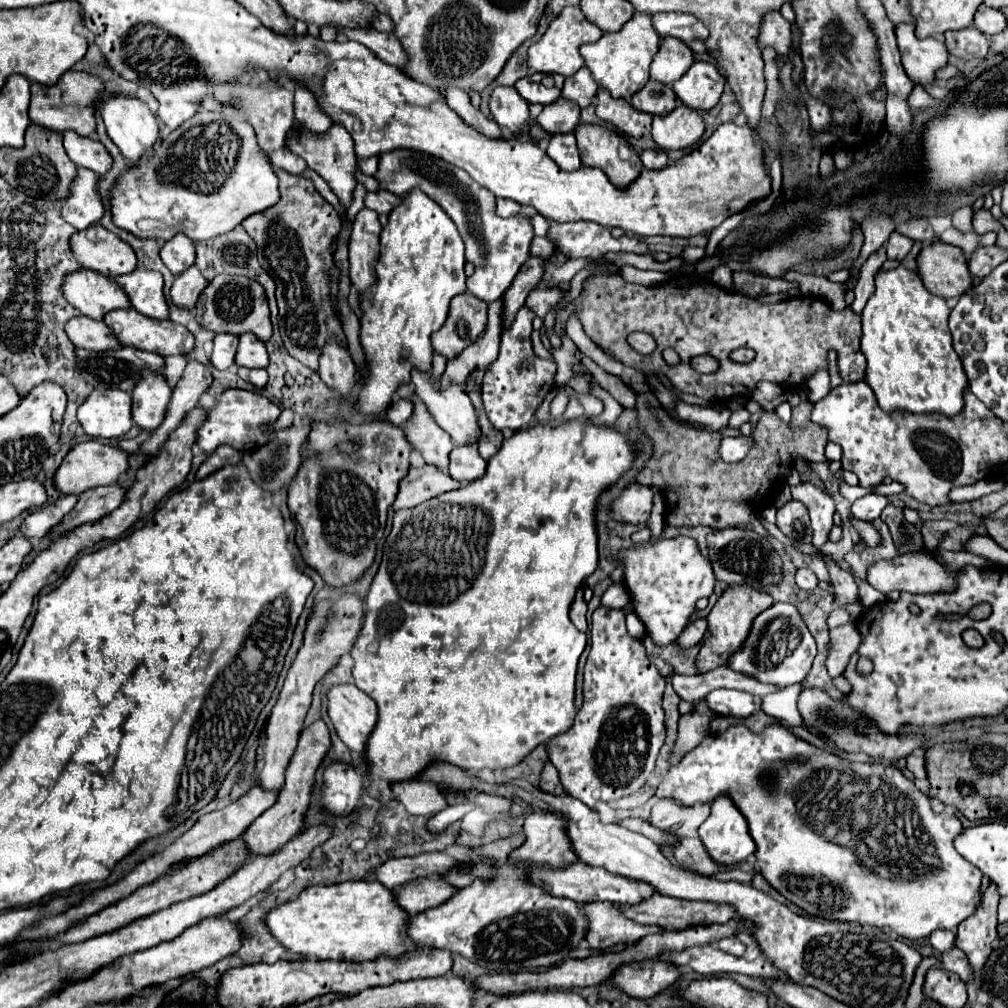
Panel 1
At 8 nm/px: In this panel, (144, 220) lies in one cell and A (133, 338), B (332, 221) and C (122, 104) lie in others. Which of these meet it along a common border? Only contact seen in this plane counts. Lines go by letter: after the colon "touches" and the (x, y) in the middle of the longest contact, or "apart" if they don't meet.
A: apart
B: touches (267, 206)
C: touches (144, 153)

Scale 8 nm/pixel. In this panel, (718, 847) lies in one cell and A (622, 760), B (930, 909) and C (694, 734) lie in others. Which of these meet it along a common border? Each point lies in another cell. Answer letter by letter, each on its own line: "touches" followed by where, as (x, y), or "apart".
A: apart
B: touches (742, 816)
C: apart

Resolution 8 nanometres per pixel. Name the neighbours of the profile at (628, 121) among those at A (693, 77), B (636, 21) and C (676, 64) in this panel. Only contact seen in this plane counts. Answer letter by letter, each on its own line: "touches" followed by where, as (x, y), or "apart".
A: apart
B: touches (611, 94)
C: apart

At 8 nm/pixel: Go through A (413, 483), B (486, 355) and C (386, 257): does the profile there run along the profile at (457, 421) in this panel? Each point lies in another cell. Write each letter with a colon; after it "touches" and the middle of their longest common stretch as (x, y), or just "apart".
A: apart
B: touches (450, 383)
C: touches (416, 368)

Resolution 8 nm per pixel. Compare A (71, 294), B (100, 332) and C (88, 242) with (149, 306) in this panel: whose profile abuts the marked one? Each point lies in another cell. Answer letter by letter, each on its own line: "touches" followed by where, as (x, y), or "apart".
A: touches (122, 290)
B: apart
C: touches (126, 273)

